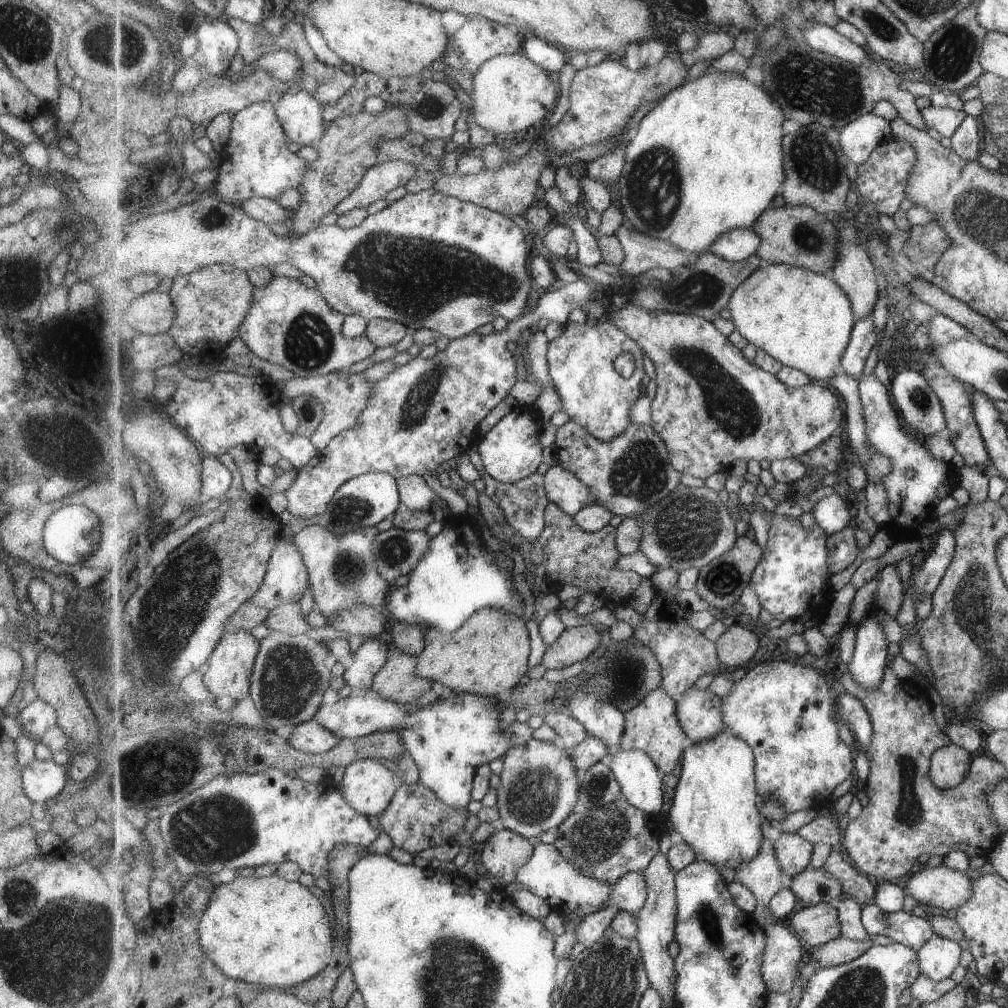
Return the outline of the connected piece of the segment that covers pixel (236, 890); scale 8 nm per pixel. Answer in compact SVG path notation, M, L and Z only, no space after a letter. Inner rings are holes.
M277 874L269 877L259 877L250 875L248 877L237 877L230 883L223 883L219 885L214 893L211 895L207 910L199 917L198 924L199 942L207 952L208 957L221 969L221 972L227 977L236 981L243 981L244 983L253 983L258 989L268 988L288 988L295 985L306 983L310 978L317 976L323 972L325 968L332 962L333 956L333 928L331 928L331 920L323 908L323 904L317 900L317 896L313 896L313 892L308 887L281 878Z

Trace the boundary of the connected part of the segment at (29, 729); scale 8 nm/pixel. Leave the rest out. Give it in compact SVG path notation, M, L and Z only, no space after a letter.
M37 697L18 711L15 719L21 726L22 732L34 739L43 734L47 727L56 724L54 708Z

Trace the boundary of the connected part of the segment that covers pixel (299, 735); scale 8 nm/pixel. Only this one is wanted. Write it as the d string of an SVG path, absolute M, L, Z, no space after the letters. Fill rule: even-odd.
M311 719L297 725L287 742L300 751L313 754L329 752L341 739L324 727L319 721Z

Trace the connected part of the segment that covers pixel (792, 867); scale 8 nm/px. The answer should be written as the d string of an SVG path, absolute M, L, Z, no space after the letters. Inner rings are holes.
M782 833L774 845L781 866L791 878L810 866L816 847L799 833Z

